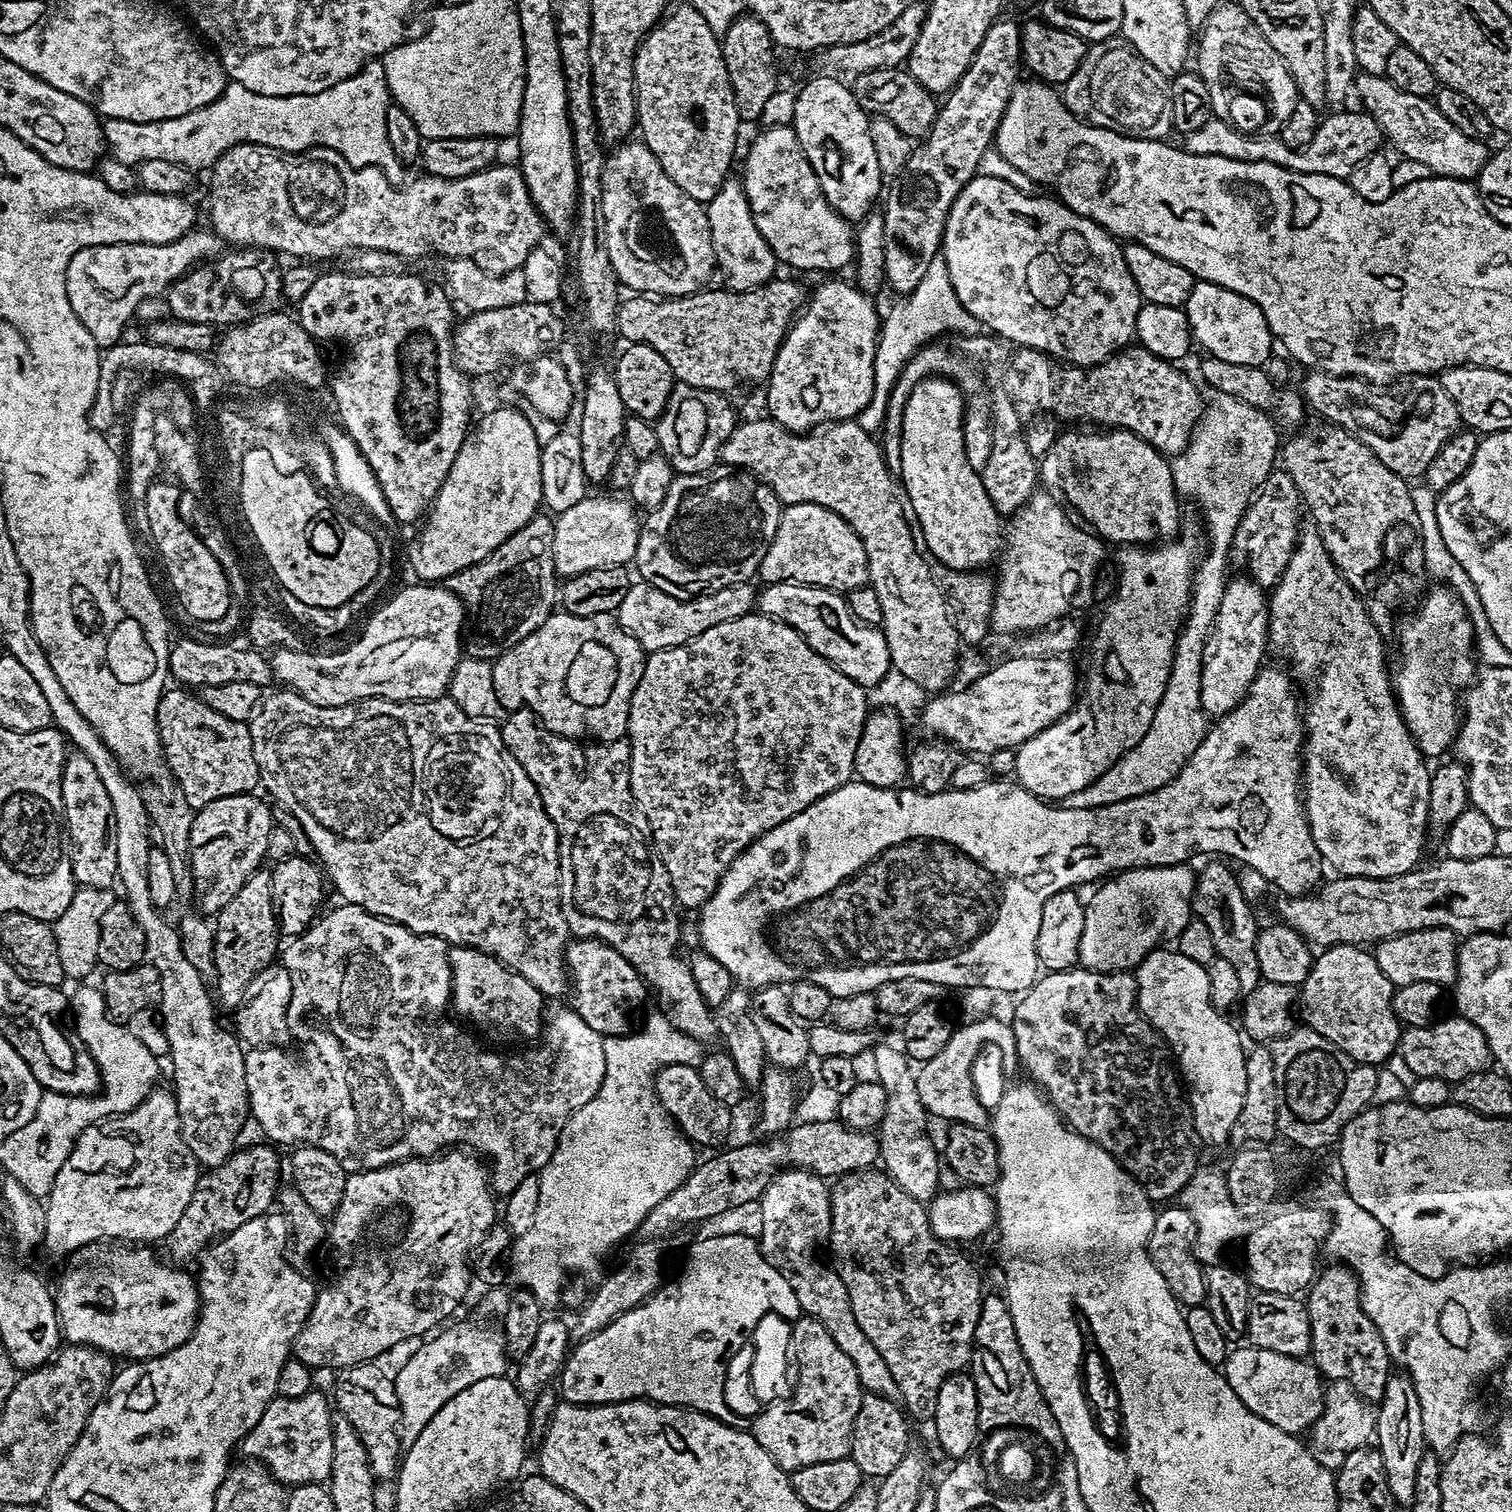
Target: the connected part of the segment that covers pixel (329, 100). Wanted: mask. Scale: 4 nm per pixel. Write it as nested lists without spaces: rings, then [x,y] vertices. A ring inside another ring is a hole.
[[[373,58],[358,74],[318,94],[263,96],[254,94],[254,90],[246,90],[246,86],[229,82],[219,98],[210,102],[210,106],[202,106],[190,114],[182,114],[182,118],[166,118],[158,122],[105,119],[104,138],[110,156],[131,166],[138,166],[143,160],[162,158],[166,162],[182,164],[193,170],[208,170],[216,163],[217,158],[226,154],[226,150],[230,150],[235,144],[265,144],[287,152],[304,152],[307,148],[338,150],[338,154],[342,154],[342,158],[346,158],[346,162],[350,162],[356,168],[380,168],[382,174],[396,178],[402,171],[402,165],[394,154],[394,146],[390,146],[390,138],[386,138],[386,110],[389,103],[383,59]]]

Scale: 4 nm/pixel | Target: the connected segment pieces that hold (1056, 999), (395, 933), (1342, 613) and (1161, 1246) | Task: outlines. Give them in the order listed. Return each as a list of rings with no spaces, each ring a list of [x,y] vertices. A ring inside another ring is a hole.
[[[1083,966],[1067,968],[1061,972],[1045,971],[1036,983],[1028,987],[1019,997],[1016,1009],[1010,1015],[1010,1023],[1014,1030],[1016,1043],[1015,1059],[1020,1060],[1022,1067],[1028,1071],[1027,1079],[1037,1085],[1044,1093],[1049,1104],[1055,1108],[1060,1119],[1078,1134],[1082,1134],[1090,1142],[1102,1146],[1139,1184],[1144,1185],[1144,1192],[1153,1202],[1168,1202],[1171,1198],[1179,1197],[1180,1191],[1190,1182],[1194,1170],[1201,1163],[1200,1151],[1202,1145],[1196,1127],[1192,1121],[1192,1105],[1182,1095],[1182,1084],[1178,1079],[1178,1068],[1168,1047],[1167,1040],[1145,1020],[1136,1004],[1136,982],[1127,971],[1122,972],[1095,972]]]
[[[344,902],[339,906],[341,908],[336,908],[333,912],[325,911],[301,936],[289,939],[288,949],[285,952],[283,949],[282,952],[282,963],[284,969],[290,974],[292,983],[292,997],[288,1000],[288,1031],[293,1037],[296,1035],[299,1050],[308,1048],[308,1060],[312,1060],[312,1068],[316,1068],[316,1076],[324,1080],[324,1092],[320,1092],[320,1096],[328,1100],[328,1108],[292,1108],[292,1112],[288,1112],[288,1116],[300,1116],[300,1120],[316,1120],[316,1124],[300,1124],[300,1128],[296,1128],[296,1136],[302,1142],[329,1151],[338,1158],[338,1162],[349,1174],[381,1168],[387,1164],[396,1164],[400,1160],[428,1158],[439,1153],[445,1146],[456,1146],[459,1145],[456,1144],[459,1140],[465,1140],[466,1143],[473,1144],[477,1148],[475,1149],[477,1153],[485,1152],[492,1159],[491,1187],[497,1193],[501,1192],[500,1194],[512,1192],[514,1186],[522,1182],[522,1178],[539,1173],[541,1168],[547,1166],[569,1118],[582,1106],[586,1106],[586,1102],[590,1102],[594,1094],[598,1094],[602,1086],[602,1078],[606,1074],[604,1037],[598,1034],[598,1030],[586,1026],[584,1019],[576,1013],[575,1007],[568,1006],[568,1008],[556,1008],[553,1012],[551,1009],[545,1015],[538,1039],[531,1046],[525,1047],[528,1048],[525,1052],[512,1052],[509,1056],[504,1052],[487,1052],[470,1033],[463,1032],[455,1024],[457,1023],[455,1019],[448,1020],[452,999],[452,967],[448,961],[450,951],[448,941],[437,936],[420,936],[408,928],[403,928],[401,924],[394,924],[391,920],[384,920],[380,916],[370,914],[365,908],[360,908],[356,904]],[[360,1108],[380,1108],[380,1116],[372,1120],[372,1124],[376,1124],[376,1144],[368,1140],[368,1164],[360,1160],[360,1156],[364,1156],[364,1148],[360,1148],[360,1140],[348,1140],[348,1124],[352,1124],[352,1128],[360,1128],[360,1124],[364,1124],[364,1120],[360,1120]],[[348,1144],[352,1144],[352,1156],[356,1156],[352,1164],[348,1164]]]
[[[1315,530],[1301,531],[1296,541],[1296,549],[1290,554],[1290,562],[1286,562],[1283,574],[1280,575],[1280,579],[1276,581],[1270,592],[1270,599],[1268,602],[1268,642],[1273,649],[1276,647],[1278,655],[1285,656],[1285,658],[1288,659],[1289,665],[1287,664],[1287,667],[1290,669],[1291,675],[1295,677],[1299,683],[1301,680],[1301,682],[1304,683],[1305,690],[1308,691],[1308,708],[1306,704],[1306,711],[1302,716],[1304,727],[1306,729],[1306,739],[1302,749],[1302,799],[1304,802],[1304,815],[1308,817],[1308,829],[1314,840],[1314,846],[1318,846],[1321,861],[1323,861],[1327,867],[1329,864],[1329,866],[1336,871],[1333,873],[1339,874],[1340,876],[1365,876],[1366,878],[1378,878],[1379,880],[1382,878],[1390,878],[1391,876],[1404,876],[1421,863],[1420,855],[1424,852],[1424,840],[1426,841],[1428,799],[1430,798],[1430,782],[1432,781],[1429,769],[1424,769],[1424,763],[1426,763],[1425,757],[1422,755],[1419,746],[1416,744],[1416,739],[1408,733],[1408,727],[1404,721],[1404,716],[1400,713],[1400,705],[1396,698],[1393,681],[1390,679],[1390,672],[1387,672],[1387,670],[1384,669],[1384,644],[1380,640],[1383,640],[1382,633],[1377,630],[1374,626],[1374,622],[1368,616],[1368,610],[1364,607],[1363,600],[1361,600],[1355,590],[1345,582],[1343,576],[1340,575],[1340,569],[1334,566],[1330,554],[1324,549],[1324,543],[1320,541],[1319,534],[1317,534]]]
[[[1164,1206],[1157,1211],[1154,1230],[1148,1239],[1148,1256],[1154,1262],[1158,1274],[1166,1278],[1166,1286],[1170,1286],[1170,1294],[1185,1309],[1199,1308],[1207,1301],[1205,1265],[1201,1264],[1194,1251],[1196,1246],[1196,1227],[1190,1212],[1179,1206]]]

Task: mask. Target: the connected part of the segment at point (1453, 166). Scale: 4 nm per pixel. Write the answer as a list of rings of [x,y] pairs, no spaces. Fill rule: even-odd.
[[[1365,72],[1357,75],[1354,92],[1364,103],[1361,104],[1363,111],[1369,112],[1374,122],[1378,122],[1387,143],[1389,140],[1401,152],[1399,155],[1403,159],[1422,162],[1429,173],[1438,176],[1470,181],[1479,177],[1490,155],[1489,145],[1462,134],[1462,130],[1457,130],[1429,97],[1406,94],[1406,90],[1398,90],[1384,76],[1371,76]]]

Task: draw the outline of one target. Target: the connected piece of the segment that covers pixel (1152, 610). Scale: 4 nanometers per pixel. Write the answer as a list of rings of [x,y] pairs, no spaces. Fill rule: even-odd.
[[[1185,527],[1178,538],[1155,546],[1124,546],[1117,552],[1120,552],[1116,556],[1116,564],[1120,567],[1120,585],[1116,588],[1116,597],[1109,602],[1108,609],[1096,624],[1096,633],[1092,636],[1096,645],[1088,652],[1088,665],[1084,672],[1082,668],[1082,691],[1072,711],[1016,749],[1014,779],[1041,800],[1064,802],[1076,796],[1078,790],[1090,786],[1092,781],[1106,774],[1106,770],[1120,760],[1126,749],[1138,746],[1146,730],[1150,730],[1150,722],[1154,722],[1154,710],[1170,678],[1176,633],[1180,631],[1188,611],[1188,600],[1192,597],[1192,575],[1198,563],[1196,532]]]

